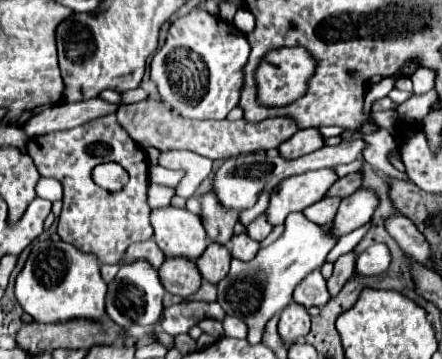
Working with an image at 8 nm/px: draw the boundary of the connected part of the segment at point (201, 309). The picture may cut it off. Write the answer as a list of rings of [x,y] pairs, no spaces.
[[[187,302],[187,304],[175,304],[165,308],[165,316],[161,320],[161,330],[177,336],[187,334],[191,326],[195,326],[201,318],[215,318],[223,320],[225,312],[217,302]]]

